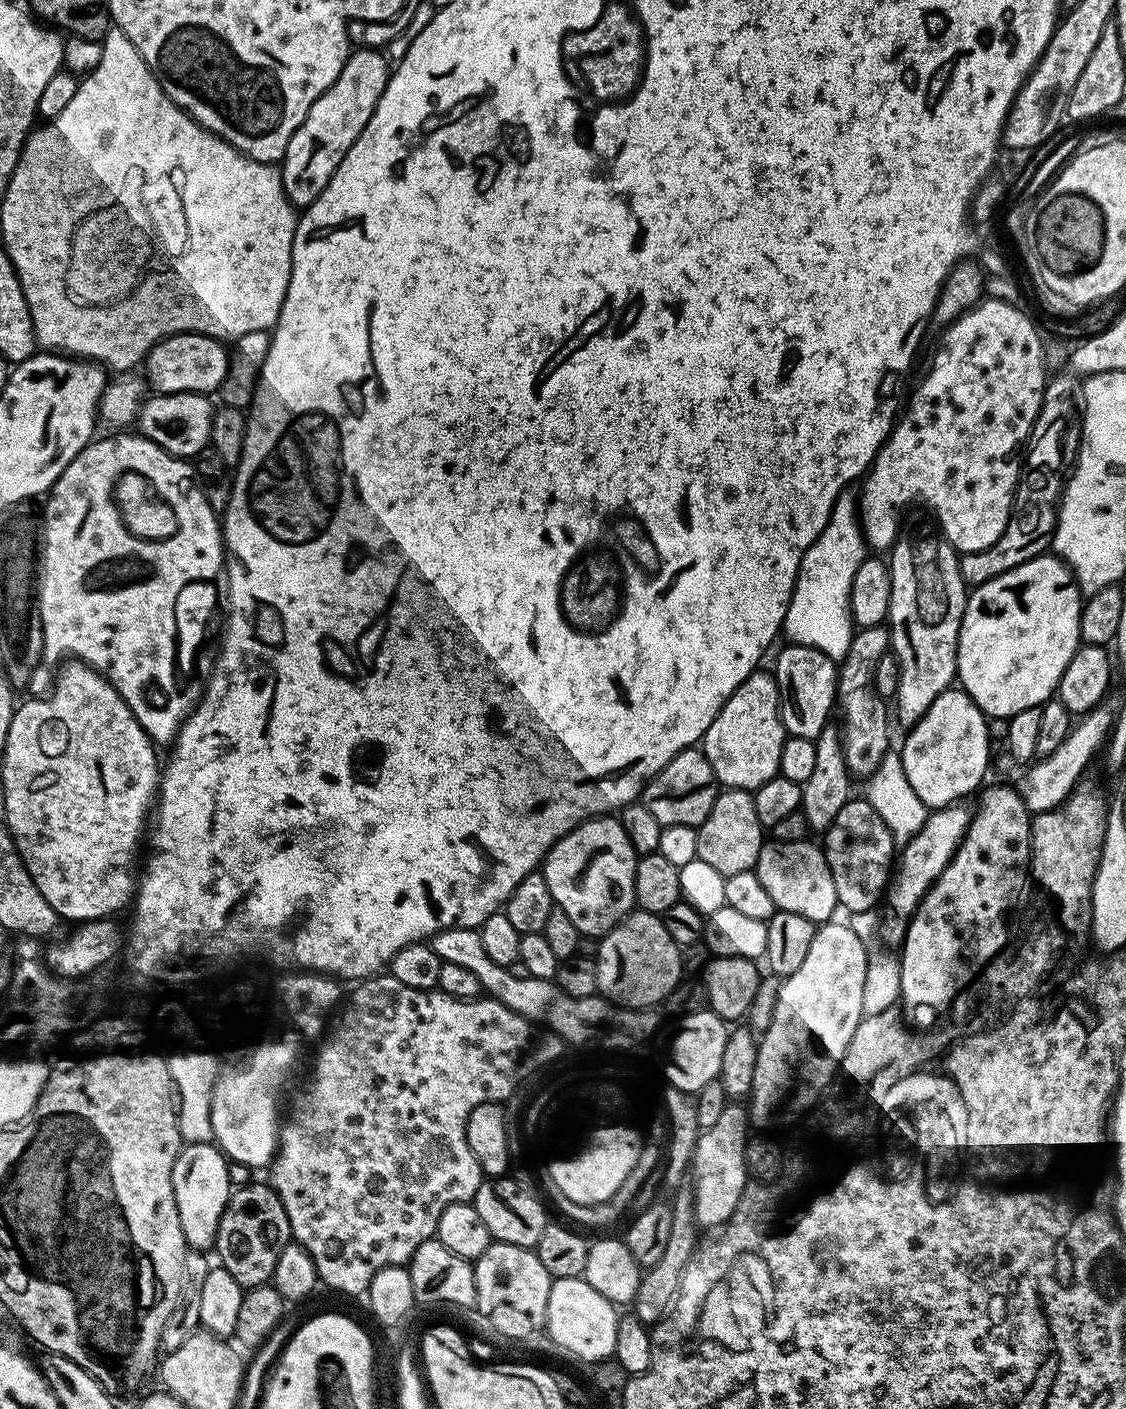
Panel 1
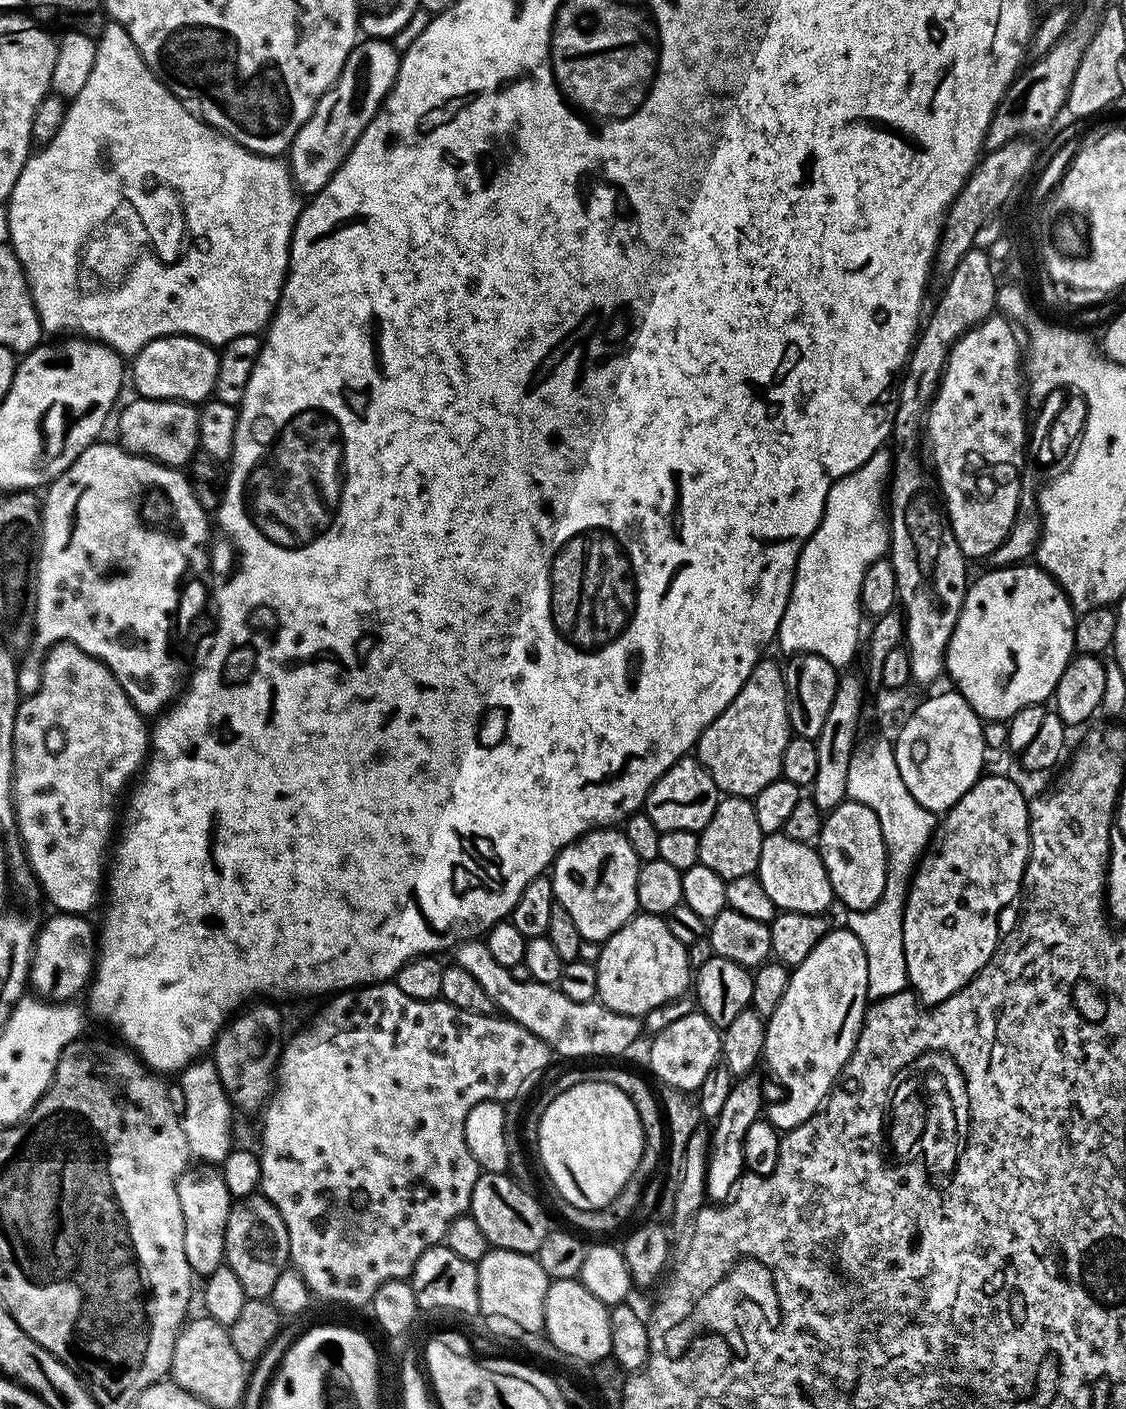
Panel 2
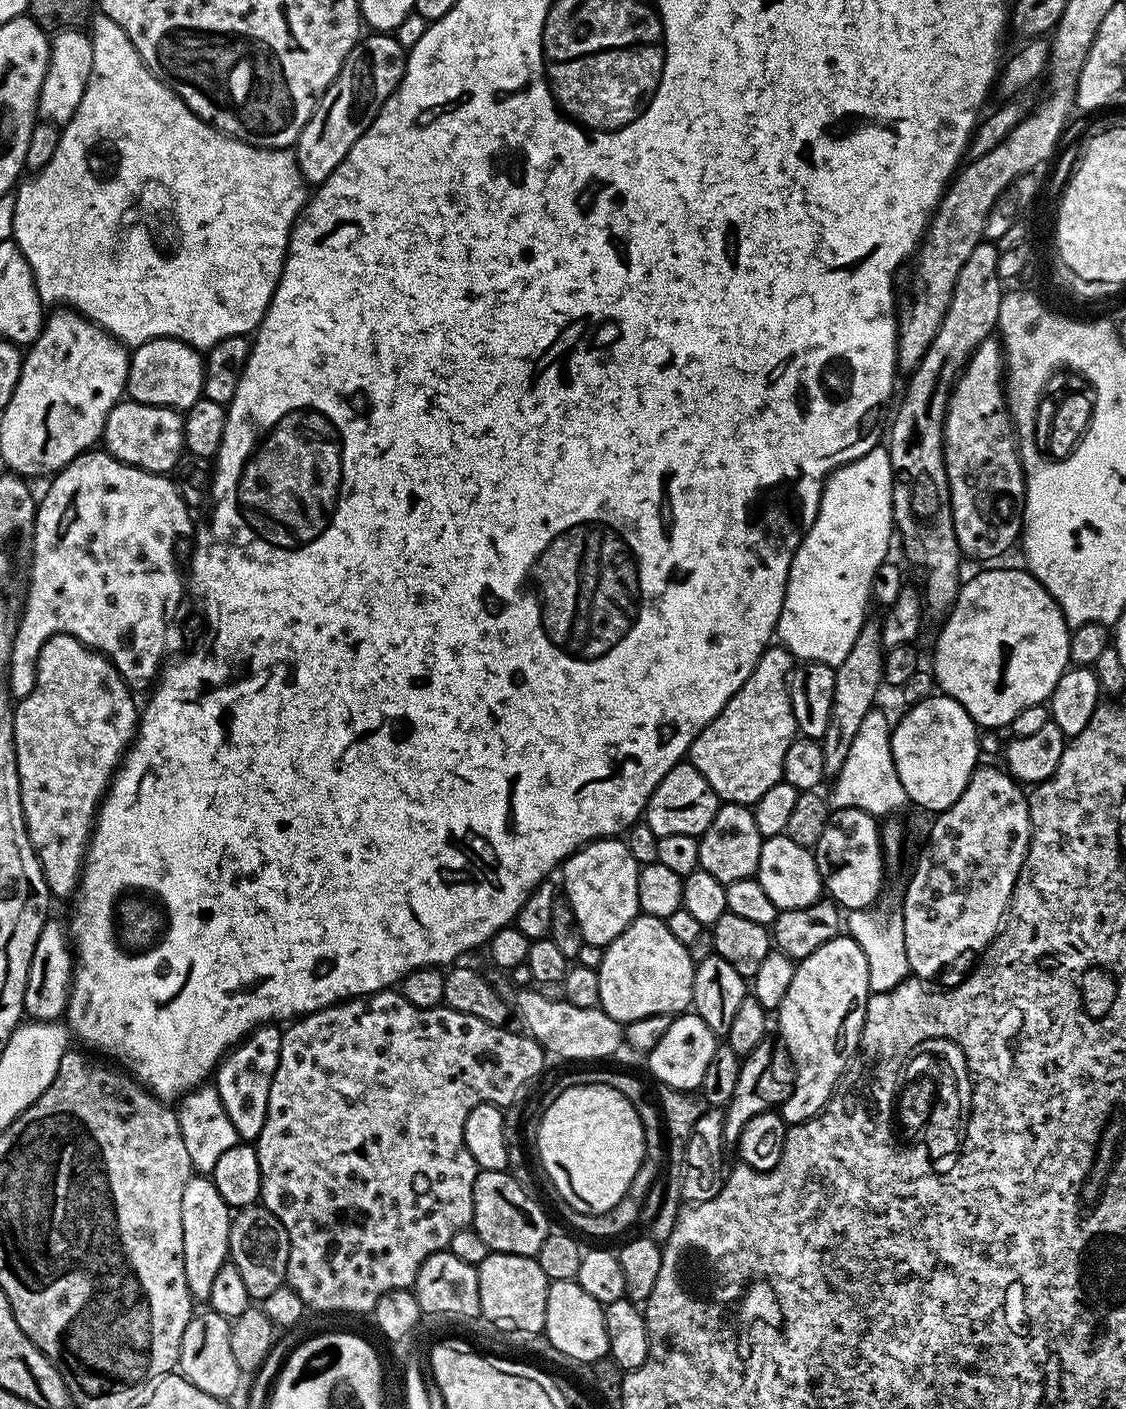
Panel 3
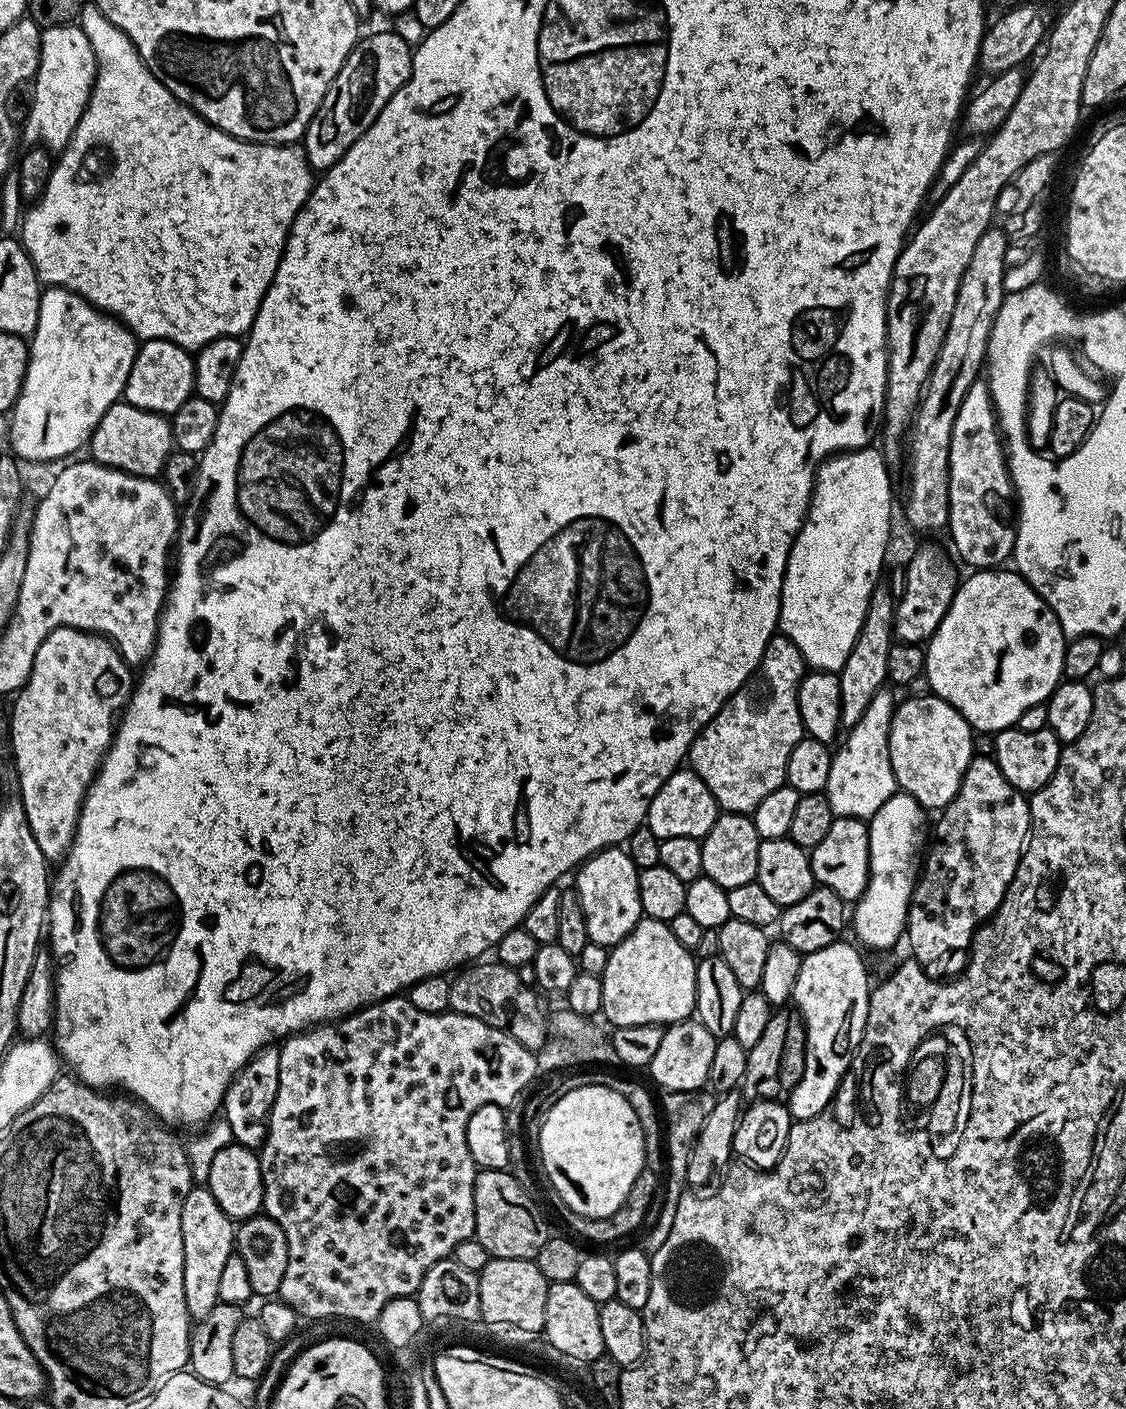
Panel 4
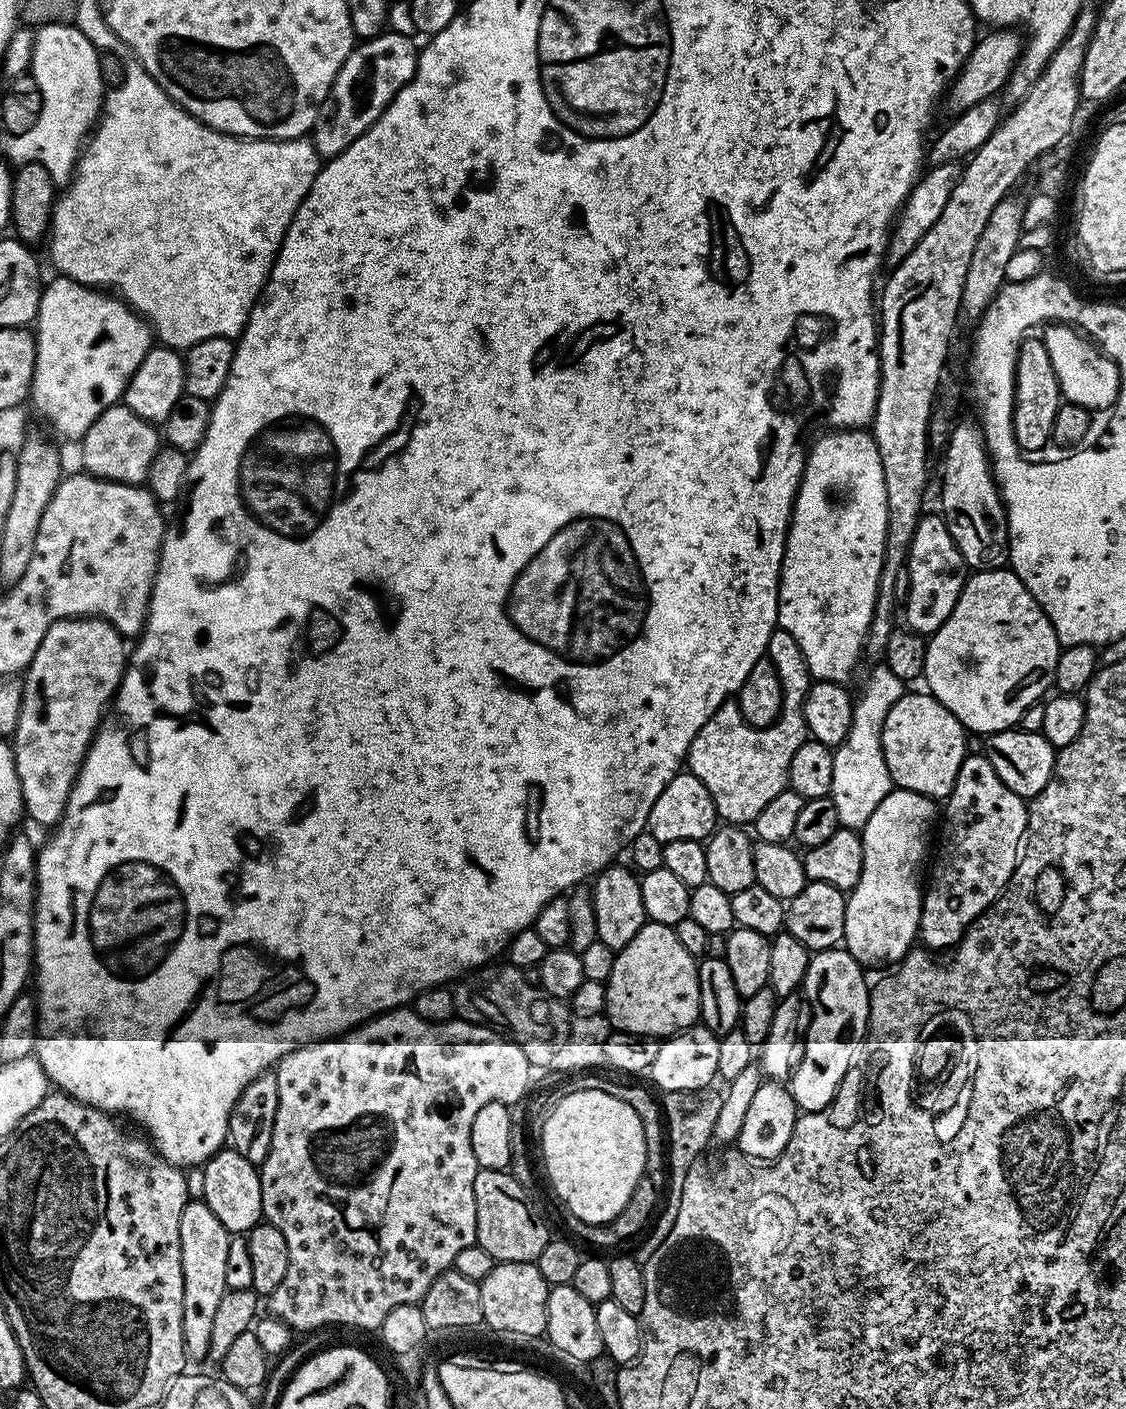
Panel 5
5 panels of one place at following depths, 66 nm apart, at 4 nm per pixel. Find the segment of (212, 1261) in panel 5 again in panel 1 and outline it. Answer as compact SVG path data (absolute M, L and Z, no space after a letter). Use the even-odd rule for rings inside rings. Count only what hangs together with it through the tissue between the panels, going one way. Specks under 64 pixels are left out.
M209 1141L187 1143L180 1149L171 1175L171 1185L174 1188L175 1205L178 1206L184 1243L189 1249L211 1249L215 1245L218 1222L221 1221L224 1208L232 1193L229 1165L224 1153Z

